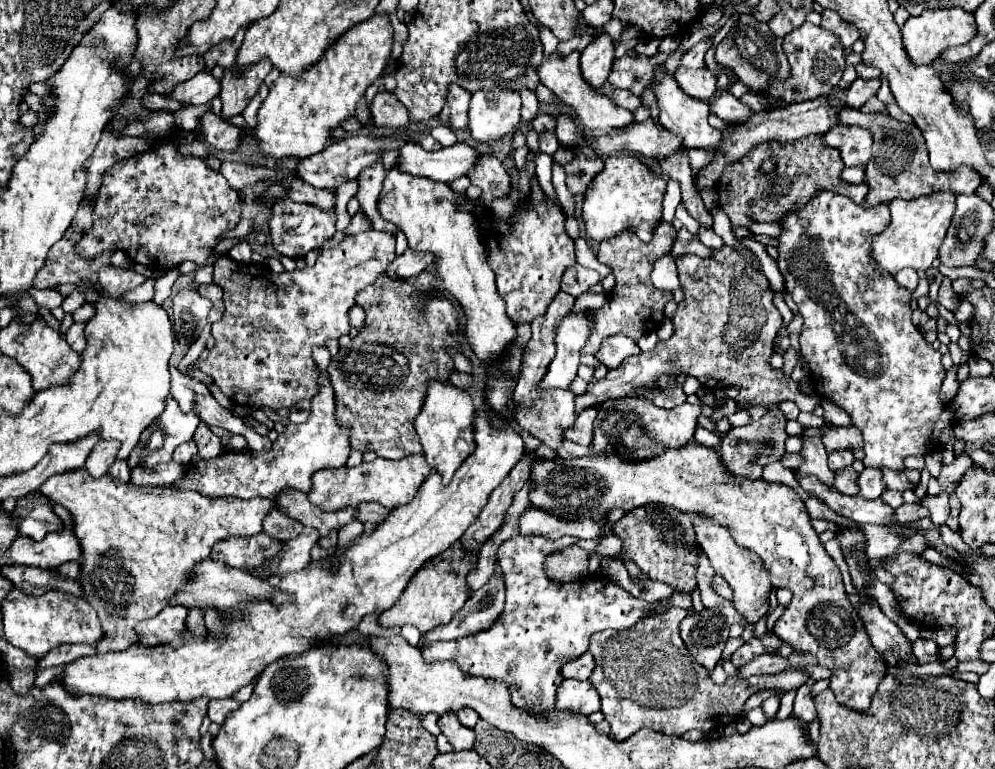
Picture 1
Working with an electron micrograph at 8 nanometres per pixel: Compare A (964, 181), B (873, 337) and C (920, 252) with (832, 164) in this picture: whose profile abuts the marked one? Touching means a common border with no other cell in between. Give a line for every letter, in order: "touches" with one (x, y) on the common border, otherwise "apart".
A: touches (867, 188)
B: touches (809, 200)
C: apart

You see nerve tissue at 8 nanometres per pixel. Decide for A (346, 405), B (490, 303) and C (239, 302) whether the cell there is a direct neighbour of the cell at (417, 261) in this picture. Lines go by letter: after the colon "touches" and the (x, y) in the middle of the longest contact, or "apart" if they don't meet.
A: touches (403, 277)
B: touches (425, 251)
C: touches (391, 263)

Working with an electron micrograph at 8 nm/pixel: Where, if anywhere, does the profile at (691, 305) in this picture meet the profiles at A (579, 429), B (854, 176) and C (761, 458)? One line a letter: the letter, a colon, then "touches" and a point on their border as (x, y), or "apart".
A: touches (587, 407)
B: apart
C: touches (743, 425)

